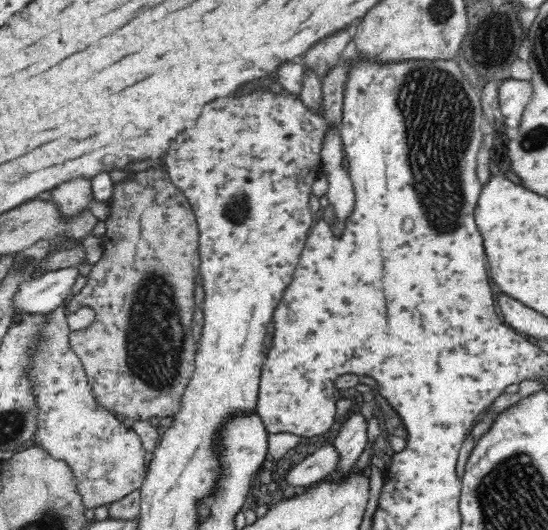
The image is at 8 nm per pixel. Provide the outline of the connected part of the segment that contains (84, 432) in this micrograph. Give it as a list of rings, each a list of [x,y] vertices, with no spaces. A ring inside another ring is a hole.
[[[61,305],[57,307],[56,310],[52,310],[50,314],[45,315],[47,317],[47,321],[43,324],[45,327],[37,334],[37,345],[31,348],[31,359],[28,360],[26,370],[27,377],[29,377],[31,384],[31,391],[33,391],[32,394],[34,394],[34,402],[36,402],[36,408],[38,408],[38,415],[36,415],[36,431],[34,431],[34,435],[30,437],[30,440],[34,443],[32,447],[38,447],[46,451],[53,459],[62,460],[70,466],[70,470],[72,470],[72,474],[74,474],[74,486],[76,486],[76,492],[80,495],[82,504],[84,504],[85,508],[94,509],[114,503],[126,497],[129,493],[141,489],[143,479],[146,475],[146,451],[144,450],[140,436],[131,426],[129,424],[124,425],[123,420],[120,421],[120,419],[116,419],[118,416],[112,415],[110,411],[106,411],[106,409],[96,401],[96,397],[94,397],[94,393],[92,393],[92,389],[87,383],[83,365],[78,356],[76,356],[76,353],[74,353],[74,350],[70,348],[71,330],[67,323],[67,315],[65,305]]]

